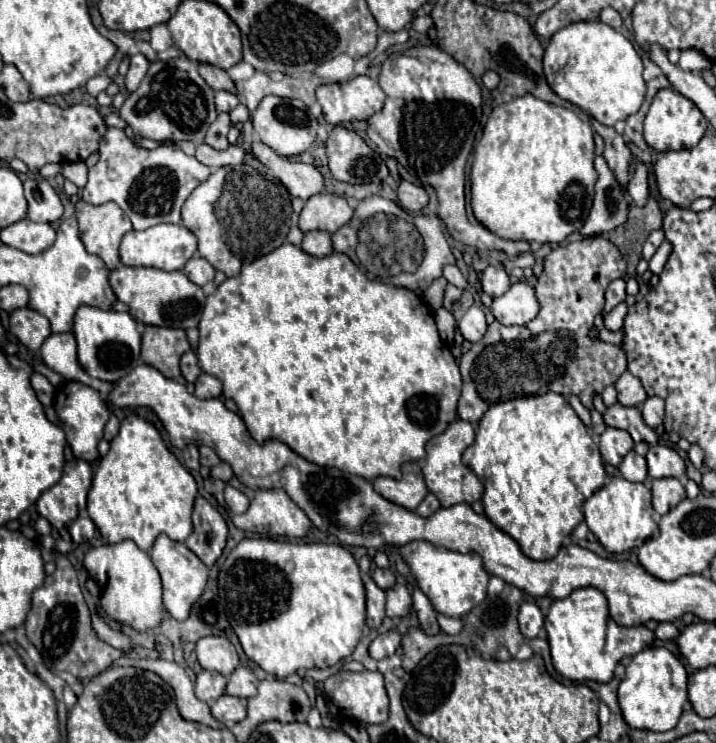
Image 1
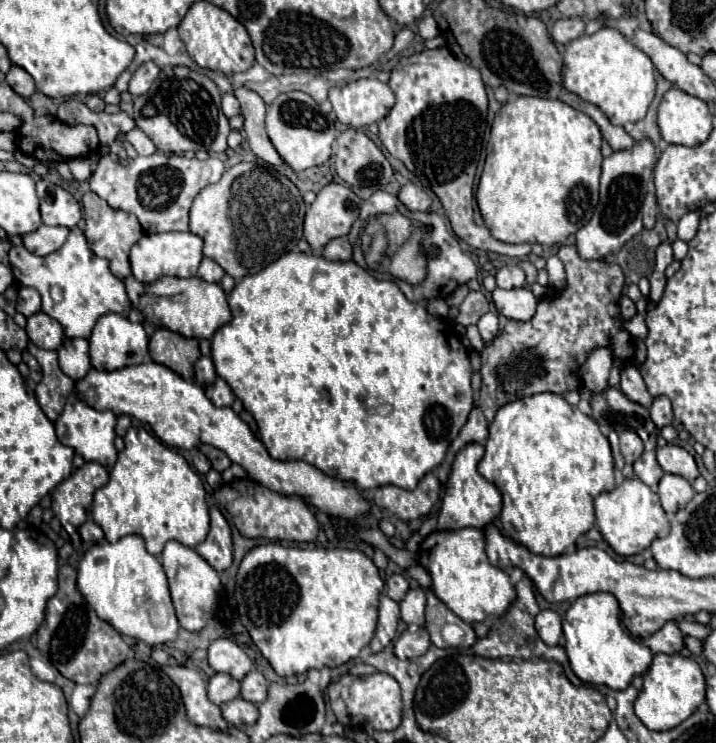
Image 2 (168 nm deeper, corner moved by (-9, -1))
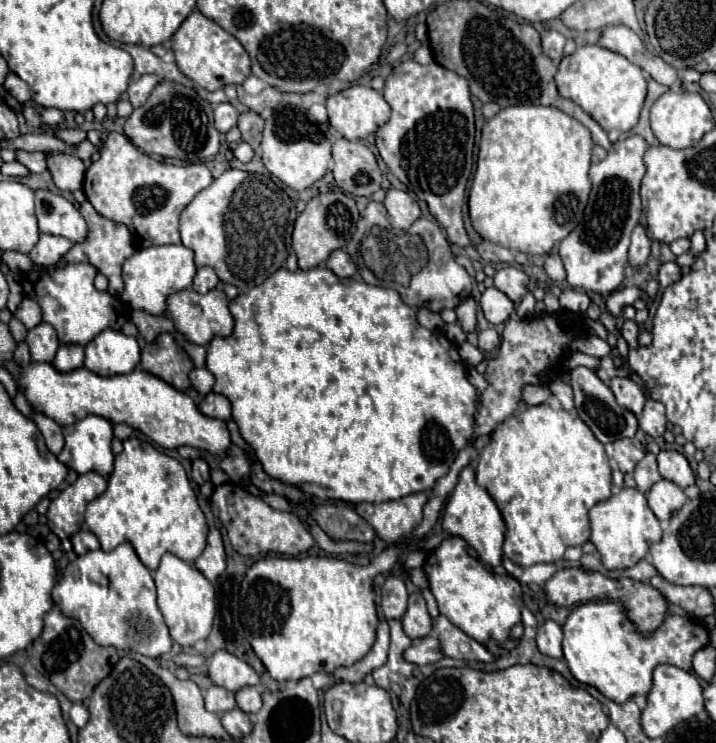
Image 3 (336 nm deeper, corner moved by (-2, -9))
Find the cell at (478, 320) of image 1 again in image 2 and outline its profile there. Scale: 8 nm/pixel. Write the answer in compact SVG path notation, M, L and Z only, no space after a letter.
M491 312L483 314L483 316L479 318L479 322L477 322L477 328L479 328L481 338L483 338L485 342L493 340L493 338L497 336L497 332L499 332L499 326L497 326L497 316L495 316L495 314L491 314Z

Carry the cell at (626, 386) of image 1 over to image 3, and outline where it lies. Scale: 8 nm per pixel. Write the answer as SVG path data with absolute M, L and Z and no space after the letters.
M612 378L612 380L610 380L610 390L614 392L616 402L618 402L620 406L628 408L628 410L634 412L636 416L642 414L646 398L644 398L642 388L640 388L634 380L630 380L630 378Z

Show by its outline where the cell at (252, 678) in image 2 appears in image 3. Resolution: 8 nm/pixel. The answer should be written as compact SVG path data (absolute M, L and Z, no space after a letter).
M246 686L242 690L236 692L236 702L238 702L238 708L246 714L254 714L262 708L262 698L260 698L260 690L254 688L254 686Z

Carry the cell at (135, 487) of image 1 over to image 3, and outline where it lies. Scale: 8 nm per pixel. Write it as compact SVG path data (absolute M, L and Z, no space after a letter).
M140 438L124 440L124 450L116 456L106 492L88 504L84 518L104 552L130 542L142 564L150 570L158 568L164 552L194 562L202 554L208 536L206 518L182 464Z

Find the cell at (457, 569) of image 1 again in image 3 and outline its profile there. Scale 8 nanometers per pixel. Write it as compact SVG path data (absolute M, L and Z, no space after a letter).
M460 536L442 540L442 544L426 558L424 572L438 602L440 614L446 616L454 626L482 644L488 640L504 644L510 638L512 628L520 622L522 604L522 590L516 578L488 574L476 558L468 556L466 542Z

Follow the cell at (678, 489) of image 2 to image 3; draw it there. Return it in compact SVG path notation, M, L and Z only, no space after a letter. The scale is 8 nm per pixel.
M670 480L656 482L648 490L646 498L648 498L648 506L652 508L658 520L670 520L670 516L688 502L688 496L684 494L684 490Z

